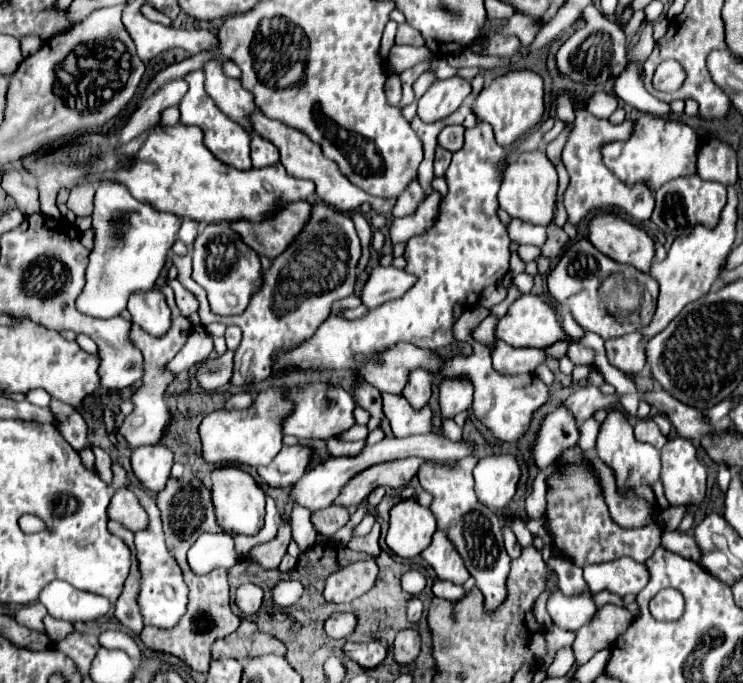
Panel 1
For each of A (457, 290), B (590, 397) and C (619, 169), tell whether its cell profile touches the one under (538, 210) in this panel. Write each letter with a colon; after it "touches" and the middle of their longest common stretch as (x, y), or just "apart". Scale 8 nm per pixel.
A: touches (498, 190)
B: apart
C: apart

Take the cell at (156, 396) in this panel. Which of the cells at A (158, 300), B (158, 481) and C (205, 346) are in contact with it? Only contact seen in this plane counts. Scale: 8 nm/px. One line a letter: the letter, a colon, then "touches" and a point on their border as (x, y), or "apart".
A: touches (170, 318)
B: touches (147, 444)
C: touches (177, 353)

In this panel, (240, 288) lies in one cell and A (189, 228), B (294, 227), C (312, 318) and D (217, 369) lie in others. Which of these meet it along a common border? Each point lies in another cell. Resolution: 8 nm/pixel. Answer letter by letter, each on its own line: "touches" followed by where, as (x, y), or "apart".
A: touches (196, 237)
B: touches (241, 239)
C: touches (206, 291)
D: apart

